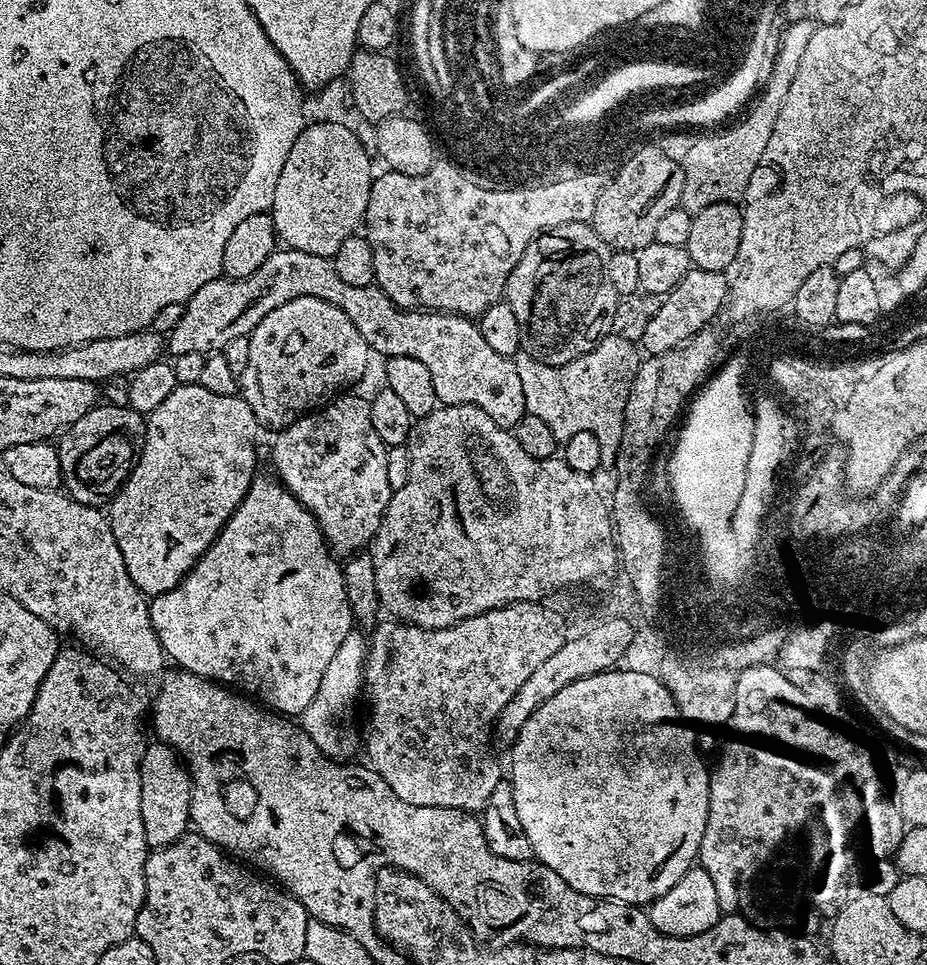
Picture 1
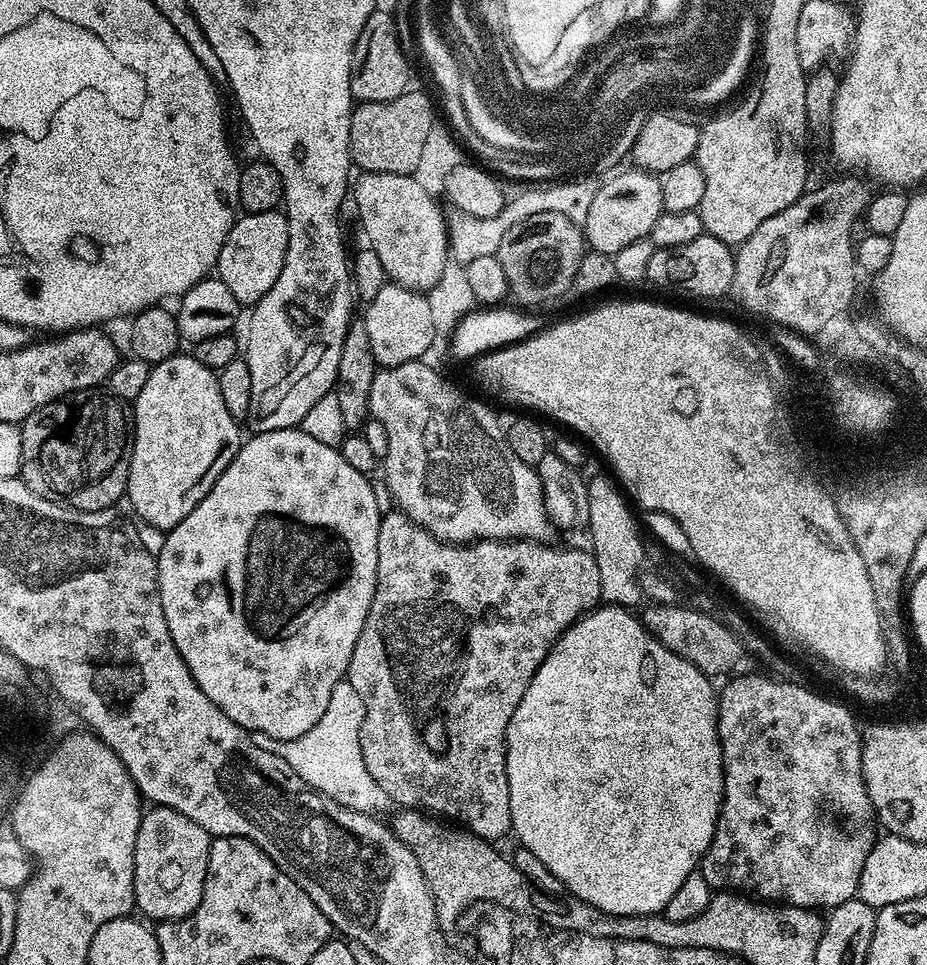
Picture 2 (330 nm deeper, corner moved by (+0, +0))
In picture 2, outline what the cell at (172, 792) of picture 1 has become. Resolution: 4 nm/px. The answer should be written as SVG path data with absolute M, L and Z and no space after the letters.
M159 806L149 809L140 817L134 850L136 908L141 917L152 922L181 920L191 916L202 902L213 837L186 814L178 814L178 810Z

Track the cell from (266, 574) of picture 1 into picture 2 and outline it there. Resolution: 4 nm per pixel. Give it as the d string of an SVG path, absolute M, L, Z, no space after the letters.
M303 427L283 428L269 432L257 432L249 435L241 443L238 454L222 470L218 482L178 522L178 526L167 529L164 545L155 553L156 573L158 574L158 590L162 602L162 614L166 618L166 626L170 630L170 638L184 660L198 690L247 732L269 736L269 741L279 742L302 738L306 730L314 730L318 726L318 718L326 714L326 706L330 706L330 694L334 694L334 686L345 679L350 666L350 654L354 654L354 642L358 642L358 634L362 634L362 626L366 622L366 614L370 614L370 602L376 589L378 574L378 526L382 515L382 507L376 501L376 492L372 489L372 480L363 476L344 457L339 447L331 448L324 440L303 432Z

